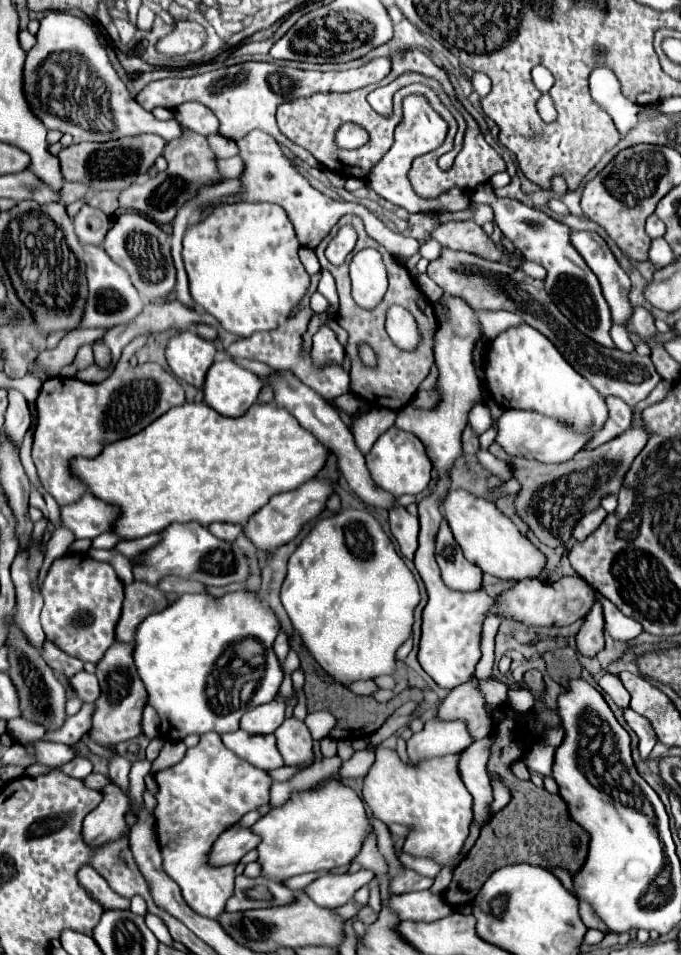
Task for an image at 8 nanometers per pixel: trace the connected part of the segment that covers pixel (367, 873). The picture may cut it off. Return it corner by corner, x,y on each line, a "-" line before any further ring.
337,870
337,872
329,872
323,874
319,880
315,880
313,884
309,884
305,888
305,892
319,904
325,908
339,908
347,902
353,900
355,892
363,886
367,886
371,880
375,878
375,872
371,870
359,870
355,874
345,872
345,870

